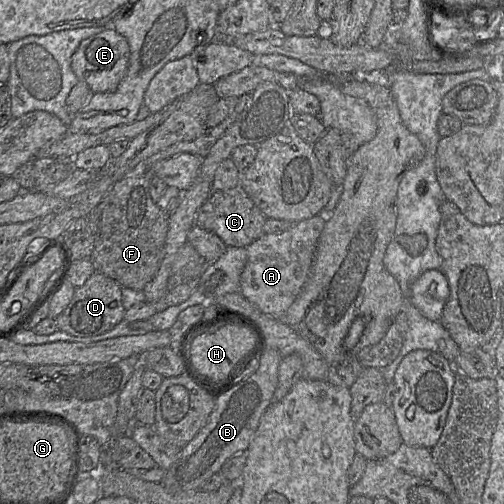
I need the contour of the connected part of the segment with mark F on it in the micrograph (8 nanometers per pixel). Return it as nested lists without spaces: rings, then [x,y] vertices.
[[[251,93],[242,95],[238,98],[234,111],[222,123],[207,127],[195,140],[177,142],[152,155],[112,186],[102,201],[85,217],[94,235],[94,248],[90,256],[94,271],[115,280],[121,287],[143,291],[159,270],[169,226],[169,213],[158,207],[150,195],[153,165],[181,153],[205,158],[226,130],[238,119],[250,98]]]

